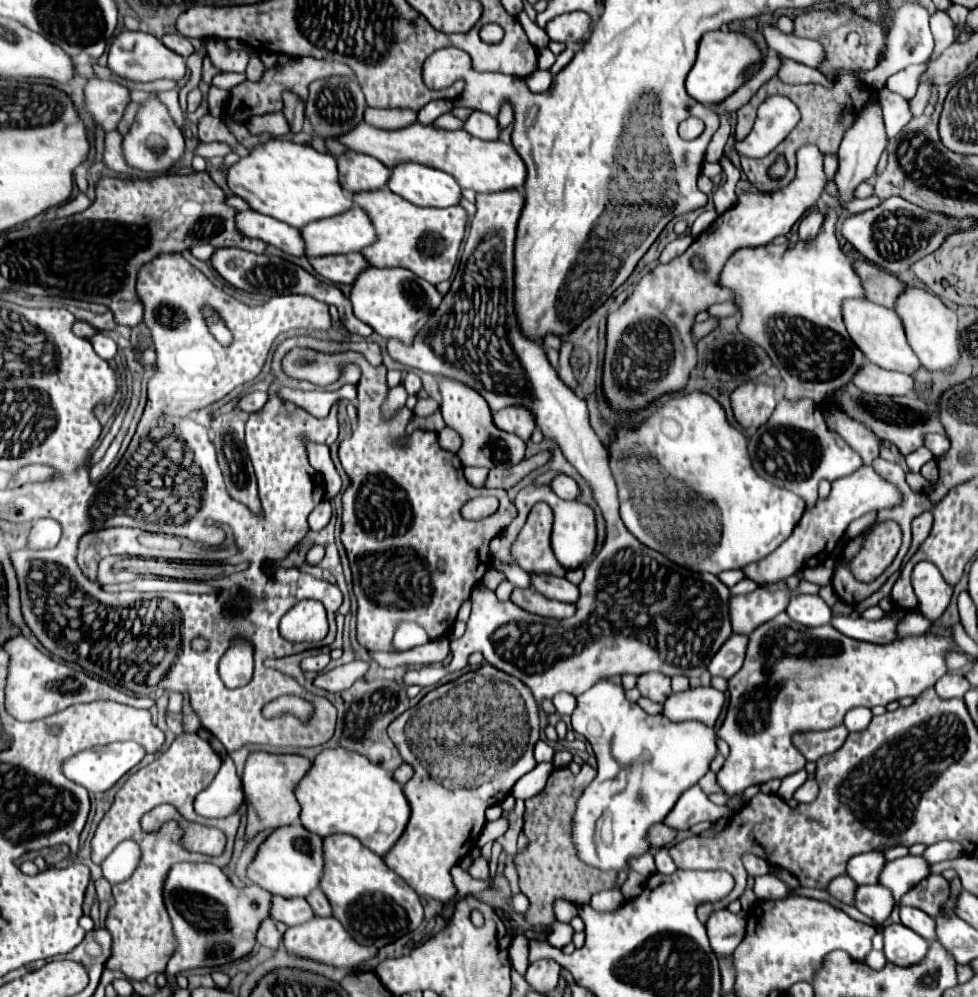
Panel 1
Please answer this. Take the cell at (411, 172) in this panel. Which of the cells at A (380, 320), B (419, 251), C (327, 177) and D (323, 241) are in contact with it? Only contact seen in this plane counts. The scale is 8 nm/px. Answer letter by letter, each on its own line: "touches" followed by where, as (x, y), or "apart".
A: apart
B: touches (415, 203)
C: apart
D: apart

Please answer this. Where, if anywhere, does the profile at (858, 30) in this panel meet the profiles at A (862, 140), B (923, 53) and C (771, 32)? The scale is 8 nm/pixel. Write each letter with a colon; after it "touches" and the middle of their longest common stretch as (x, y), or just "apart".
A: touches (853, 124)
B: touches (868, 82)
C: touches (814, 40)

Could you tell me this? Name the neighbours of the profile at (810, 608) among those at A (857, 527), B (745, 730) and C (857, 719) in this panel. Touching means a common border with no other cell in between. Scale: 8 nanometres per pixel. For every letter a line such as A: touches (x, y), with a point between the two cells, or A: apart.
A: apart
B: touches (803, 625)
C: apart

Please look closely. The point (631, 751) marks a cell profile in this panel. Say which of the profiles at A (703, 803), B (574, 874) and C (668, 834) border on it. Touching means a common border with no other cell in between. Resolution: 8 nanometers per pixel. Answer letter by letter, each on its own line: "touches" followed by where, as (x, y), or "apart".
A: touches (677, 799)
B: touches (570, 832)
C: touches (649, 830)

